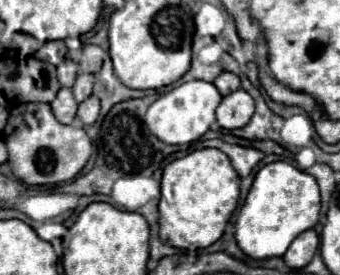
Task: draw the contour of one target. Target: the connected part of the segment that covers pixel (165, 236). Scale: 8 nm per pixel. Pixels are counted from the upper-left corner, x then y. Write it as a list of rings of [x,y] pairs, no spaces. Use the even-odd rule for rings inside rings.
[[[201,148],[165,166],[160,181],[159,238],[161,242],[197,253],[217,242],[239,204],[239,176],[229,158],[215,148]]]

